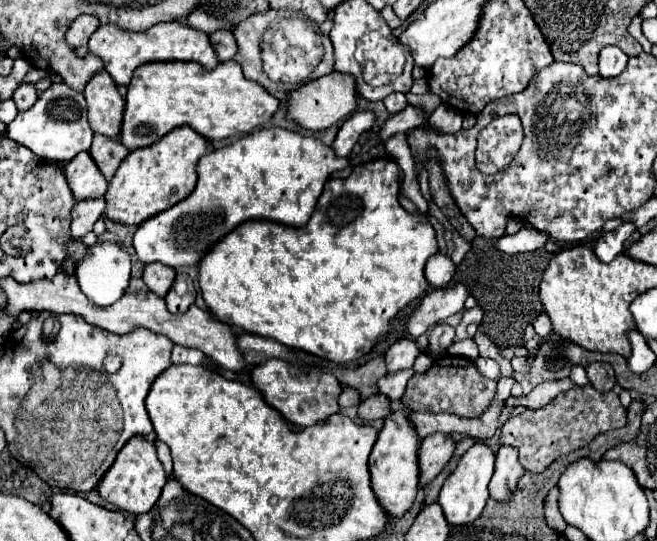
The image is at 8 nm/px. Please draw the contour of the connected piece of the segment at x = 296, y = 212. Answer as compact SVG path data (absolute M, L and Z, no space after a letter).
M263 128L255 130L233 144L219 148L211 154L205 154L197 162L197 186L195 190L181 200L179 204L171 206L169 210L145 220L135 236L133 246L143 264L149 262L163 262L171 268L179 268L185 264L199 264L199 258L219 240L223 234L229 234L235 226L247 220L271 220L287 226L303 226L311 218L311 212L323 192L323 184L335 172L349 165L349 158L335 156L331 146L325 146L315 136L303 136L299 132L291 132L285 128Z

